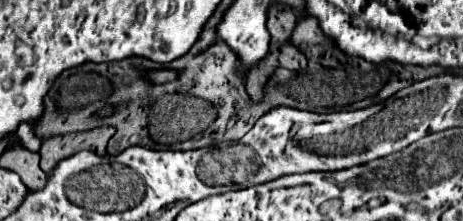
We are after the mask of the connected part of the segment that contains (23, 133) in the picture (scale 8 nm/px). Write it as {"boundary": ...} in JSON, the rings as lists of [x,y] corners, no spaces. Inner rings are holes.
{"boundary":[[[20,123],[17,131],[16,136],[18,137],[19,141],[21,142],[22,146],[27,148],[32,152],[39,152],[39,149],[42,144],[42,140],[37,138],[32,133],[32,126],[28,123]]]}

